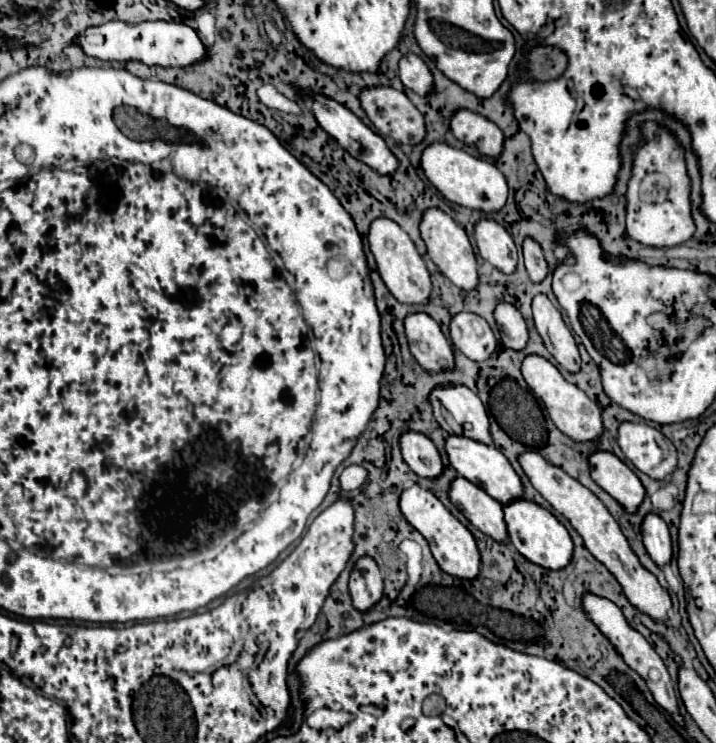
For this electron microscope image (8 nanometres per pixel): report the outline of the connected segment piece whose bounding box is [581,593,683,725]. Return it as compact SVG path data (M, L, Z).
M583 593L581 605L583 605L585 615L587 615L587 617L597 625L597 629L609 639L609 643L617 649L617 653L621 655L621 659L623 659L633 671L637 671L637 673L645 679L645 683L647 683L649 691L653 693L657 705L661 705L665 711L669 711L675 723L683 725L683 717L681 717L679 711L677 711L677 697L675 697L675 689L673 689L671 677L669 677L669 673L667 673L667 669L665 669L661 657L659 657L659 655L655 653L655 649L647 643L647 639L645 639L641 633L637 633L637 631L627 623L623 611L621 611L613 601L605 599L605 597L597 597L597 595L593 595L593 593Z

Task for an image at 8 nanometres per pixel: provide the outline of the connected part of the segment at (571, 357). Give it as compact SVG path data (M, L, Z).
M535 295L531 301L535 329L541 335L547 351L563 365L567 371L577 373L581 357L571 329L565 325L557 307L547 299L547 295Z

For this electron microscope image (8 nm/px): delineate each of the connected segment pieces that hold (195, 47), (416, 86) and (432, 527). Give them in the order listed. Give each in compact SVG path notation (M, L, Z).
M109 21L105 25L87 27L85 33L75 37L75 43L85 55L103 61L143 61L147 65L161 67L189 67L207 59L207 47L199 39L197 31L185 23L173 21L143 21L137 25L127 25L123 21Z
M405 53L401 57L399 77L407 89L411 89L419 95L427 95L429 91L433 91L433 75L429 73L423 59L413 53Z
M413 485L409 489L405 489L399 497L399 507L403 517L429 541L433 557L437 559L439 567L455 577L461 579L475 579L479 575L479 565L481 565L481 555L479 549L475 545L473 535L469 533L469 529L465 525L461 525L449 511L447 507L429 491L423 489L421 485Z

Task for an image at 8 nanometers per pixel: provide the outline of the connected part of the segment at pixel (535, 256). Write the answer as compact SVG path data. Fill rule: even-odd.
M525 237L525 241L523 241L523 261L525 261L525 269L533 283L539 283L541 279L545 279L549 267L545 263L539 243L533 241L531 237Z

